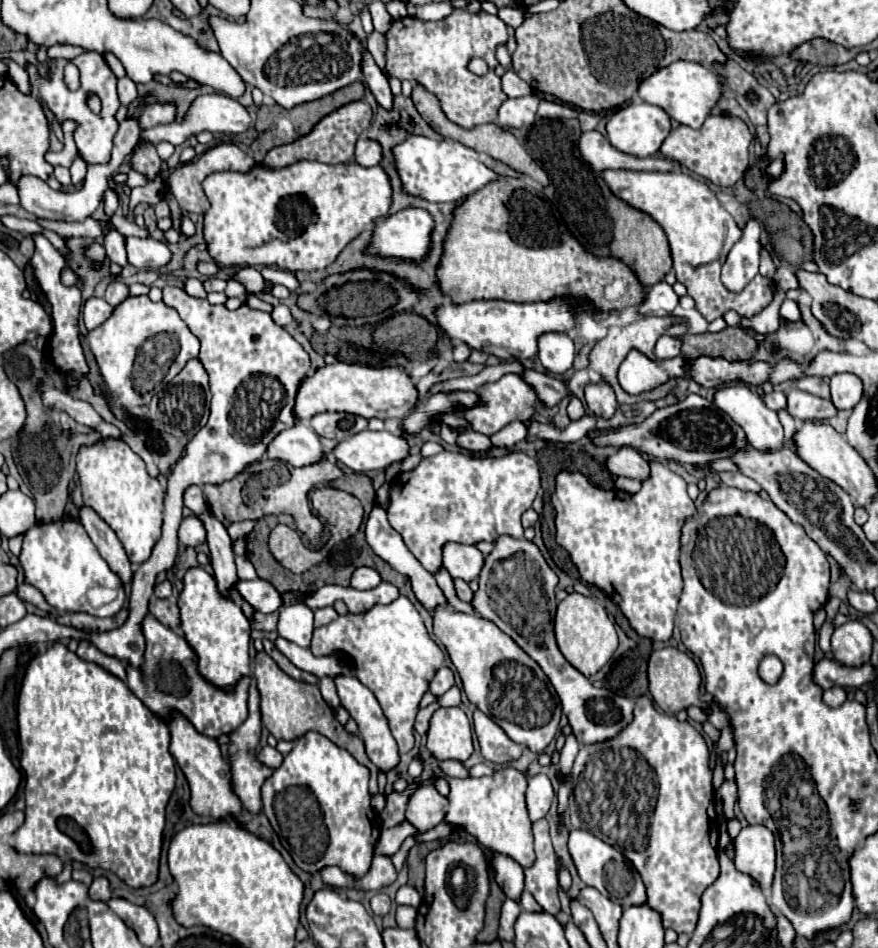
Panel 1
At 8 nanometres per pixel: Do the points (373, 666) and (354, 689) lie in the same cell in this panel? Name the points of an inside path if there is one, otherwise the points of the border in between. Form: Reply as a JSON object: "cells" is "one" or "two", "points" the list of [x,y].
{"cells":"two","points":[[353,673],[377,698],[387,718],[391,735],[397,742],[400,754]]}

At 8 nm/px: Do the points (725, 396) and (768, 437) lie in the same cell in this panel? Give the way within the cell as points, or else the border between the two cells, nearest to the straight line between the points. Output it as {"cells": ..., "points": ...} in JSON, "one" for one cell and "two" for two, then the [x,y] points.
{"cells":"one","points":[[750,414]]}

